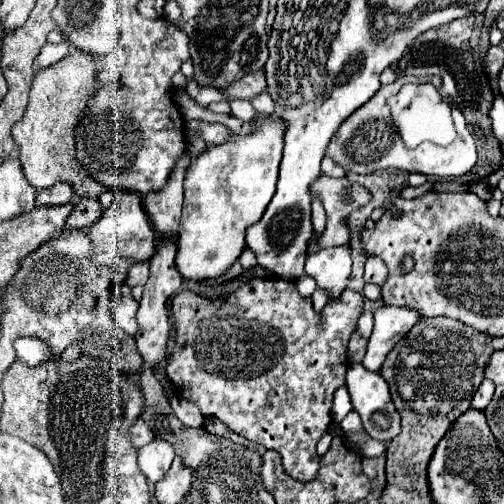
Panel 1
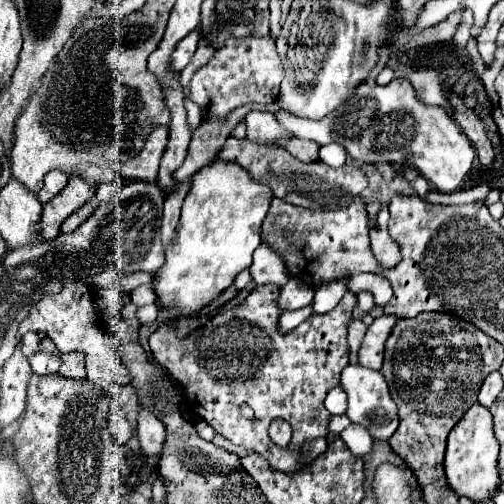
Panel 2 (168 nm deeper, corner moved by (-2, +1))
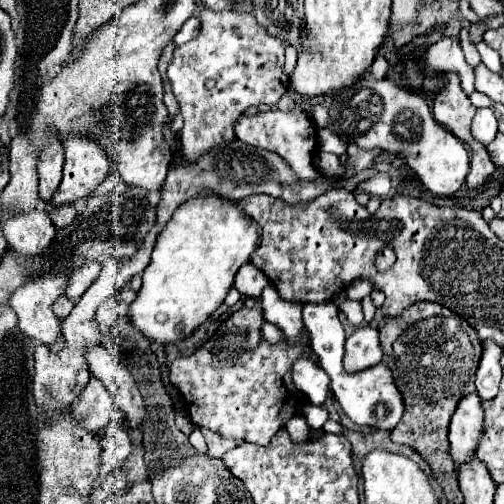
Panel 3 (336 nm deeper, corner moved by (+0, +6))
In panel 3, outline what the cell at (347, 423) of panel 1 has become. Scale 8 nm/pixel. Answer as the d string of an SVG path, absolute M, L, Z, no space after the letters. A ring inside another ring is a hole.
M313 404L305 406L303 416L305 416L307 424L309 424L313 430L321 430L323 424L329 420L329 412L327 412L327 408L323 408L323 406L317 408L317 406L313 406Z

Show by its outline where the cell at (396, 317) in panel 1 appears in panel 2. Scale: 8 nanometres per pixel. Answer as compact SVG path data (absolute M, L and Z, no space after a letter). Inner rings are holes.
M383 315L383 317L377 317L363 341L361 341L361 347L359 347L359 353L357 353L357 359L363 367L369 367L369 369L381 369L381 363L383 363L383 343L387 341L387 335L391 333L391 327L395 325L397 317L393 315Z

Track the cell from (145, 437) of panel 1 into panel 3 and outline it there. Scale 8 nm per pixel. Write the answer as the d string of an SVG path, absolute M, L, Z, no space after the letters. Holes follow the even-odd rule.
M91 378L85 390L71 404L73 416L89 432L103 432L113 420L115 408L117 406L111 400L111 394L97 378Z

